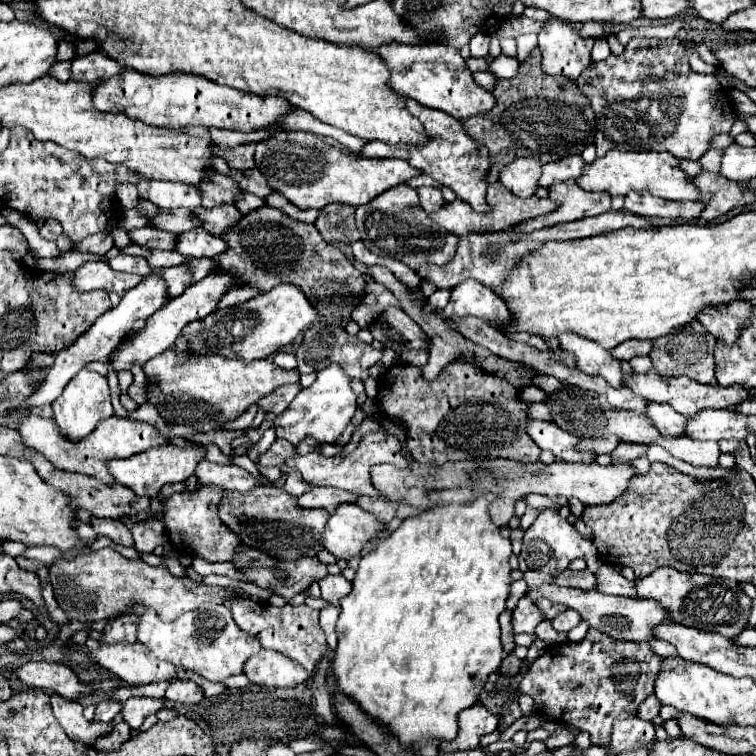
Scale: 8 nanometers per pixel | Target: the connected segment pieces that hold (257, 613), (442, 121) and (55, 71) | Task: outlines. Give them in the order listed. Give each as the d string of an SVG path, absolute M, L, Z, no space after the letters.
M238 599L232 603L232 617L242 631L254 635L262 643L262 647L274 649L274 651L298 661L310 673L316 669L318 659L328 649L324 631L320 629L320 623L318 623L318 615L320 615L320 611L312 609L308 605L274 607L266 601L248 601L248 599Z
M408 99L408 111L418 117L424 125L424 129L430 135L430 141L426 145L386 145L386 143L378 143L378 141L370 141L364 149L362 149L362 157L398 157L408 161L412 167L420 169L422 173L434 177L436 181L440 181L444 187L450 187L462 201L470 203L470 207L474 207L474 211L478 213L488 213L490 205L486 203L486 175L490 171L490 155L488 149L478 145L478 141L474 141L464 125L454 119L452 115L446 115L444 111L436 111L430 107L420 105L414 99Z
M70 61L54 63L52 69L50 69L50 75L56 77L58 81L68 81L68 79L70 79Z

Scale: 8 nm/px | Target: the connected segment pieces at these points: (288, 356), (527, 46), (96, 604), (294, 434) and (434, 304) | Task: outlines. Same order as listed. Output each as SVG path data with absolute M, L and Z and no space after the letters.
M278 352L275 354L273 362L279 367L284 367L286 369L293 369L297 366L296 357L291 353Z
M534 33L520 35L516 38L518 55L517 59L522 62L537 46L537 35Z
M100 549L90 555L76 557L74 561L56 561L50 565L50 583L54 597L68 619L94 623L118 617L128 607L150 607L164 621L174 621L186 611L196 611L202 603L230 605L240 595L224 587L208 587L194 579L174 577L164 565L152 567L140 559L126 559L114 549Z
M330 365L318 373L318 379L310 387L300 389L294 401L276 417L272 427L276 431L276 437L286 439L292 445L298 445L306 435L318 439L320 443L336 443L336 439L344 433L346 425L350 423L354 411L356 395L350 389L350 377L342 371L342 367Z
M438 289L436 293L432 293L432 295L428 297L430 307L424 307L424 311L426 311L426 313L432 313L432 309L442 309L442 307L448 303L450 293L452 293L452 289Z

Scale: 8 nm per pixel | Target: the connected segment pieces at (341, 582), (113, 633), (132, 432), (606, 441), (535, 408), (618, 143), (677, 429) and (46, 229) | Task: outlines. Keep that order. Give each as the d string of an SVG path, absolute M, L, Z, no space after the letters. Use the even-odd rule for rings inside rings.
M328 575L326 579L320 581L320 589L322 589L324 601L328 601L330 605L338 605L340 599L350 593L352 583L348 579L344 579L342 575Z
M122 615L118 619L112 619L104 631L102 639L98 643L102 645L114 645L114 643L136 643L136 627L138 627L138 615Z
M28 415L20 421L20 435L24 437L24 443L30 449L36 449L38 453L42 453L56 469L60 471L70 471L70 473L82 473L82 475L90 475L106 485L114 485L114 477L108 471L108 461L112 459L126 459L134 453L142 453L148 451L152 447L164 445L162 435L158 433L156 427L152 427L150 423L144 421L132 421L132 419L118 419L118 417L110 417L106 421L100 421L98 427L90 433L90 437L72 443L64 437L60 437L54 419L44 419L44 417L36 417L36 415Z
M616 435L595 439L585 438L580 441L578 449L580 449L580 451L596 453L597 455L610 454L618 447L618 443L622 443L622 439L616 437Z
M534 403L534 405L530 407L530 417L534 417L534 419L550 419L550 421L554 421L554 413L552 413L552 409L550 409L548 405L544 405L544 403Z
M678 37L674 39L632 39L620 57L610 55L606 61L592 63L576 81L578 89L590 99L596 113L596 151L604 157L610 149L632 149L632 151L670 151L678 159L698 161L708 149L716 135L730 133L736 121L734 107L728 99L726 89L714 75L694 73L688 65L686 47ZM656 99L656 123L644 119L646 111Z
M650 403L646 415L662 435L672 435L672 437L686 435L686 425L690 417L674 411L674 407L666 403Z
M46 221L42 227L40 227L40 235L48 241L56 241L60 235L62 235L62 227L58 221Z

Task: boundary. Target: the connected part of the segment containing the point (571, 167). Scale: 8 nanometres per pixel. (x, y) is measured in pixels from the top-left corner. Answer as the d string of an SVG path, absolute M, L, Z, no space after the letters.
M570 155L566 159L560 159L558 163L546 163L542 167L540 185L550 187L554 181L566 181L566 179L578 179L582 175L582 169L586 167L586 161L582 155Z

